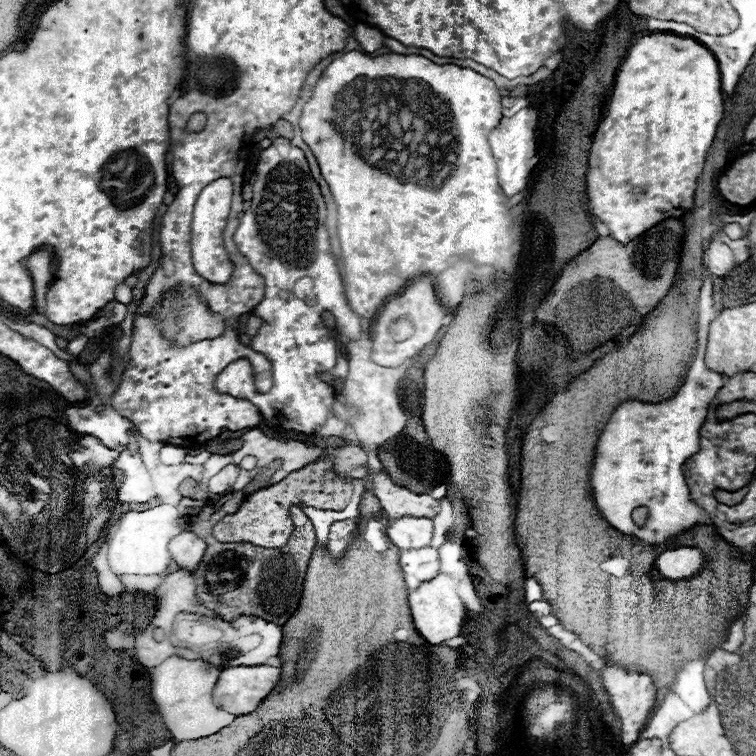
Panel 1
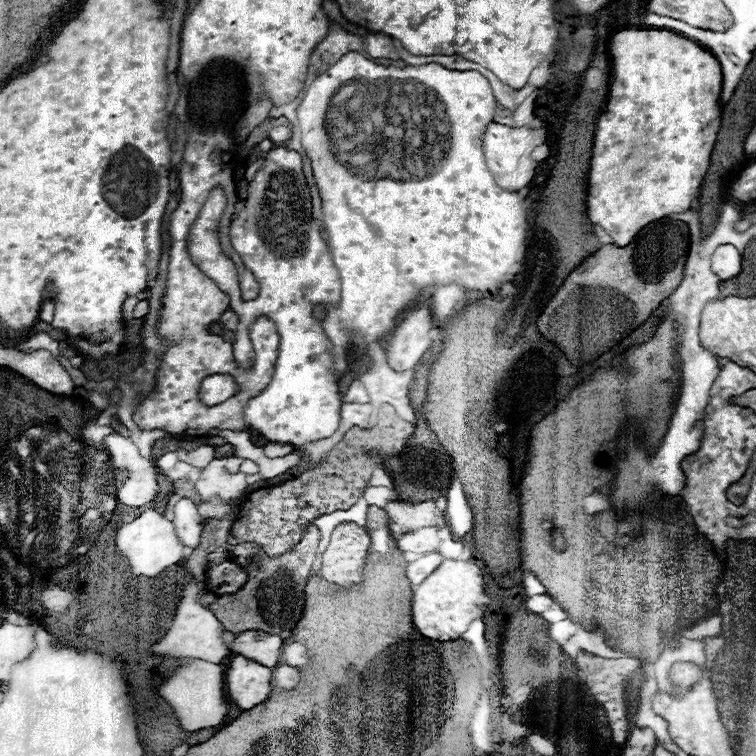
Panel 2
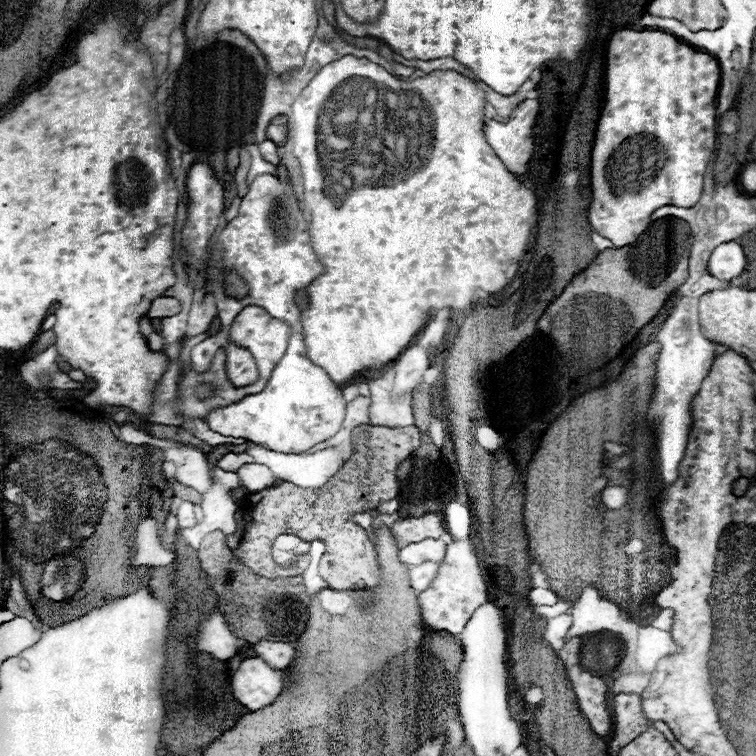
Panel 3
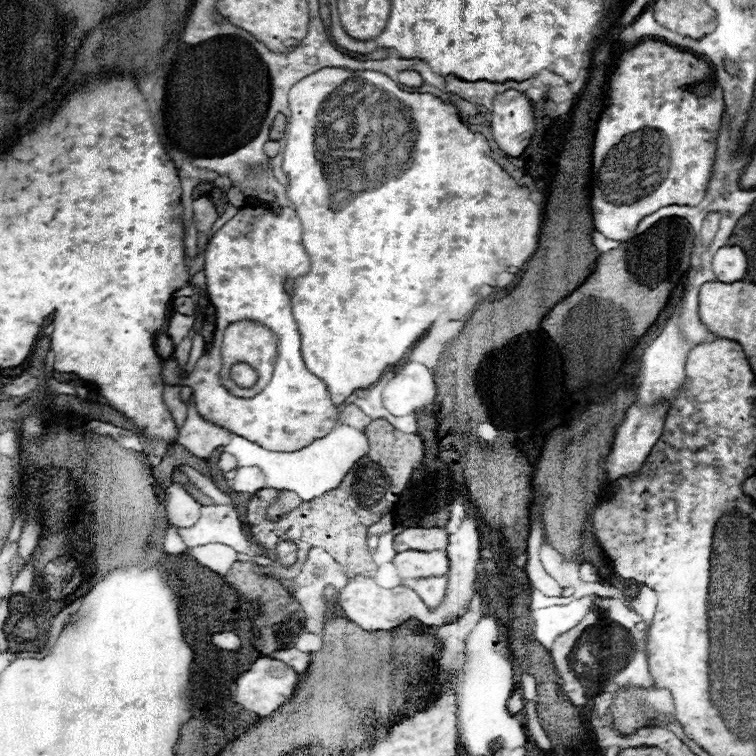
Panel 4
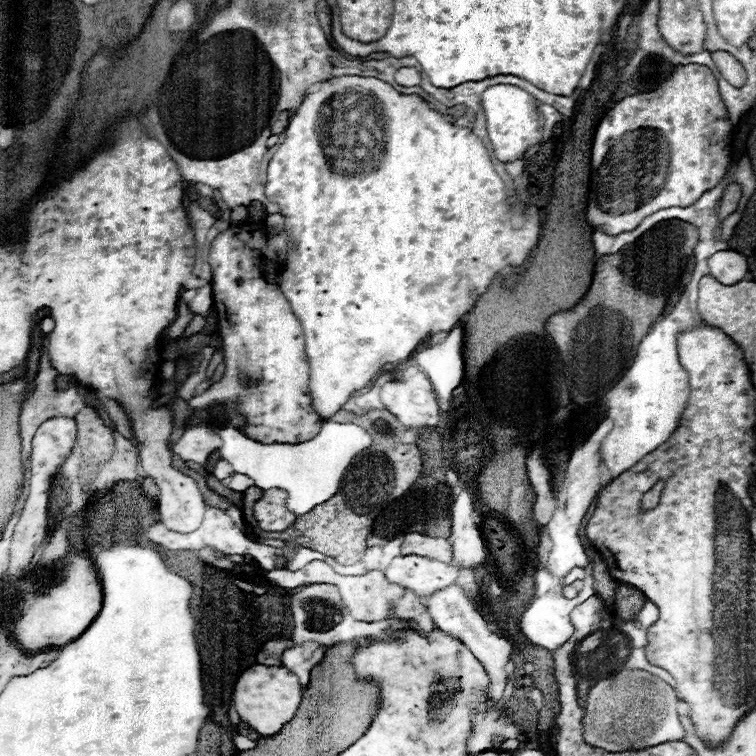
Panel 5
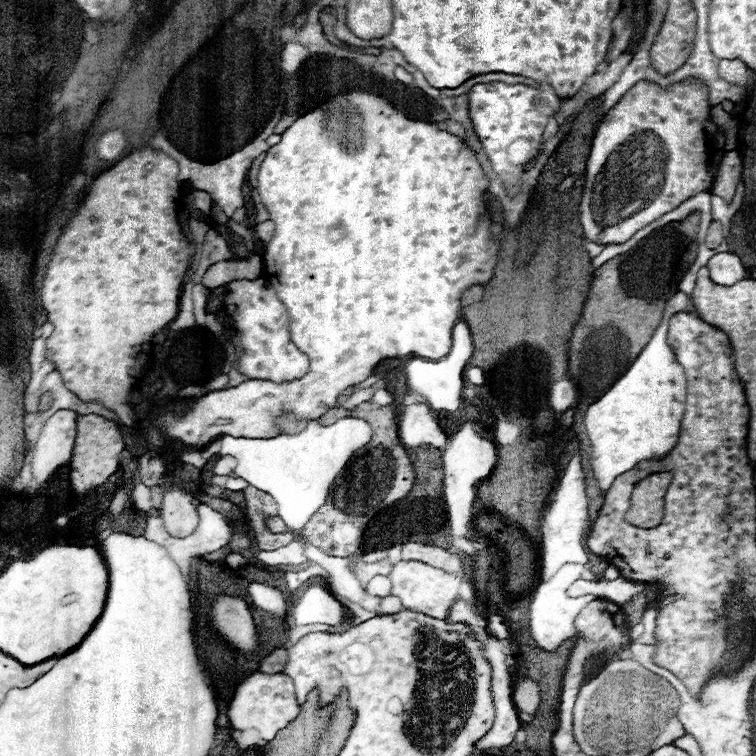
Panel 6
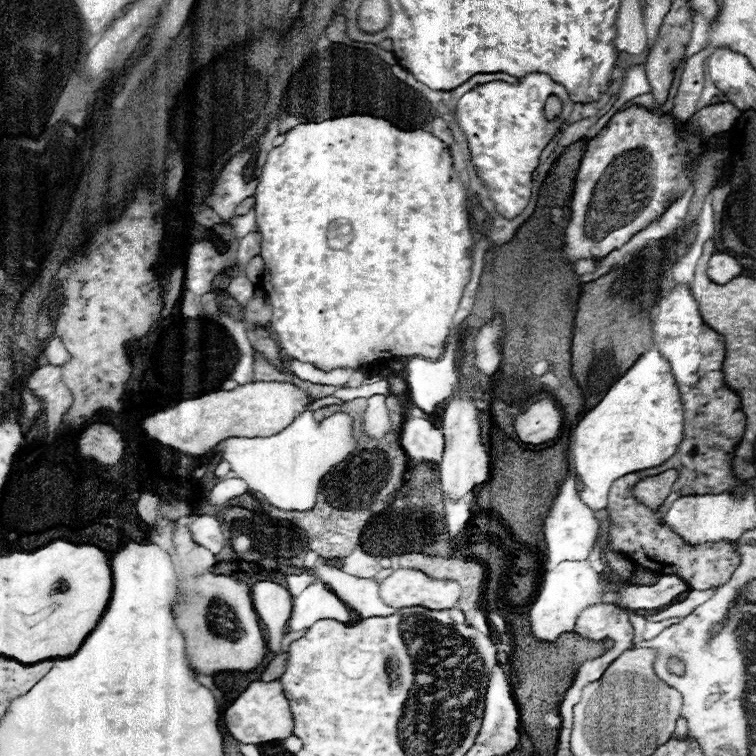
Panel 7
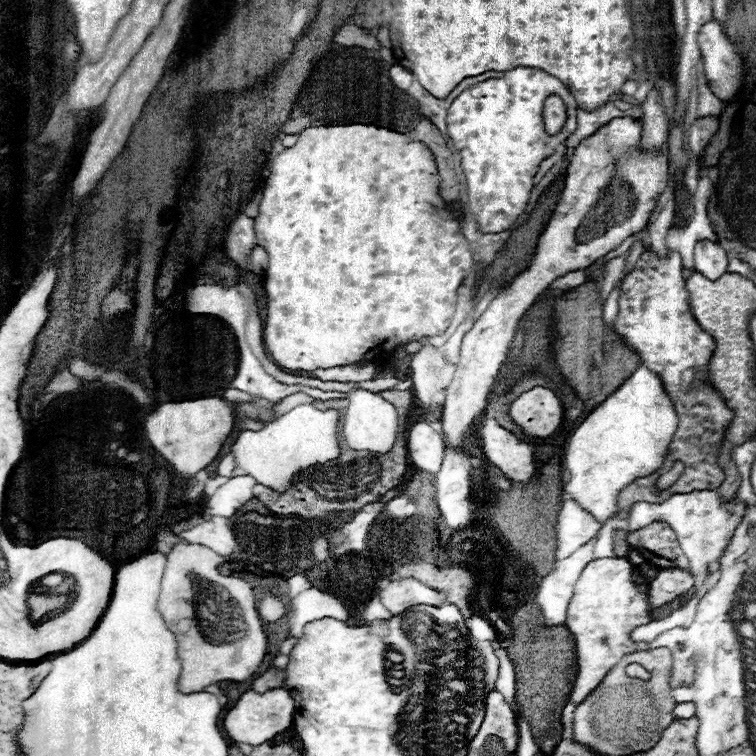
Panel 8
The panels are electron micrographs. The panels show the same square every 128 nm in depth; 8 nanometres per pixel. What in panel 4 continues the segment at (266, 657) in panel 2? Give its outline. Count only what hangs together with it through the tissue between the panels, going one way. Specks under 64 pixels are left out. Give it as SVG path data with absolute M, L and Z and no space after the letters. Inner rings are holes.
M288 648L288 650L274 652L274 654L272 654L272 658L282 660L284 664L292 666L298 674L304 674L304 672L308 670L308 666L310 666L310 658L312 658L312 656L310 656L310 654L306 654L306 652L296 650L296 648Z

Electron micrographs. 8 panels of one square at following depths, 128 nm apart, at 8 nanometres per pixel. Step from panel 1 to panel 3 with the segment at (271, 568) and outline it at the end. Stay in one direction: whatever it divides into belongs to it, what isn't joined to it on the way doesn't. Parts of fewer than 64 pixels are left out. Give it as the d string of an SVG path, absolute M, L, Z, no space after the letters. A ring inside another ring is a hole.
M220 532L204 540L204 546L198 550L198 556L202 560L202 568L214 578L214 588L220 596L222 616L230 622L232 632L238 638L250 644L258 644L260 640L296 642L300 638L308 622L306 604L310 604L310 598L302 584L302 576L276 580L256 576L228 550Z

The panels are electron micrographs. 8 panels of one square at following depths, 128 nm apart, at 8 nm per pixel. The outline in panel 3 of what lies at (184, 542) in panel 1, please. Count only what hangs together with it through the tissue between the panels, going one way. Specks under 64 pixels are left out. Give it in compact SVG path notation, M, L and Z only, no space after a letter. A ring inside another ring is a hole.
M184 502L180 506L180 510L176 510L176 516L178 516L178 522L180 522L180 528L190 528L196 524L196 518L194 518L194 508L192 504ZM180 512L180 514L178 514Z

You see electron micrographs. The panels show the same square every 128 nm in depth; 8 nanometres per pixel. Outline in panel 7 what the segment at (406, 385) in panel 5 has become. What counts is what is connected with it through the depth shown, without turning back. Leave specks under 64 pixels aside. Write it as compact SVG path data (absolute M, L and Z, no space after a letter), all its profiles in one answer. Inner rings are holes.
M408 418L400 434L406 456L414 462L440 464L444 452L444 434L430 418Z

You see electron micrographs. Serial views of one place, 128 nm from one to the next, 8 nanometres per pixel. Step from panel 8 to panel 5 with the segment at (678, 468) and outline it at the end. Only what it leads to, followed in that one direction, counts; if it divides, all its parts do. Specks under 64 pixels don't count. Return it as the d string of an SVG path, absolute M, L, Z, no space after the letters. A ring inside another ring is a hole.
M658 480L658 482L642 496L642 510L652 510L652 508L656 508L658 502L660 502L662 490L664 490L664 480Z

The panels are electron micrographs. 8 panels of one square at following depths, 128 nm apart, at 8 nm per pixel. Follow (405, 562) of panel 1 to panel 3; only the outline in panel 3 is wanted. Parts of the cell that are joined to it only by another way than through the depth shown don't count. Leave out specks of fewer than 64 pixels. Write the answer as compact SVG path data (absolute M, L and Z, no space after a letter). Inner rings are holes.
M424 562L410 570L410 586L416 590L416 594L420 594L422 590L426 590L432 584L436 574L438 574L438 564Z

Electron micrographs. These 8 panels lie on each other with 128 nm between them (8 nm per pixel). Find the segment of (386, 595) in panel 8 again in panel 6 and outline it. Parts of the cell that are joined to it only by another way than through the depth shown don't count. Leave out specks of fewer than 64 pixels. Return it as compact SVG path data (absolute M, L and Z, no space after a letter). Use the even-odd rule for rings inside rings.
M398 562L392 572L390 572L390 582L392 582L392 590L390 594L400 598L402 606L414 612L424 612L428 616L436 616L436 618L448 618L450 608L454 604L454 600L460 596L460 584L462 578L456 574L448 574L444 570L432 568L424 562Z

